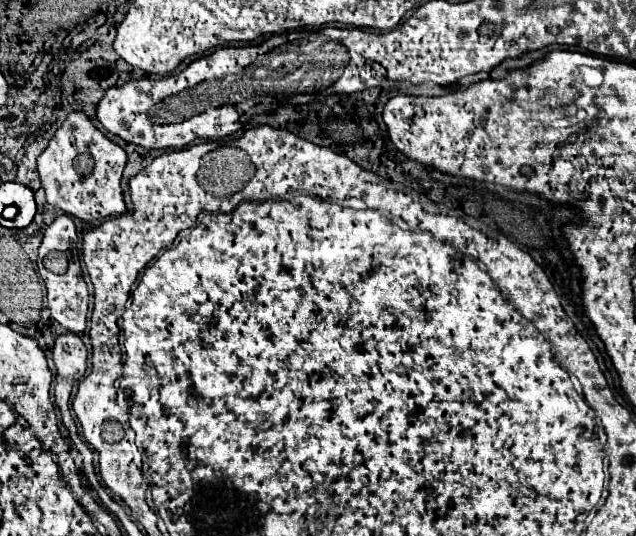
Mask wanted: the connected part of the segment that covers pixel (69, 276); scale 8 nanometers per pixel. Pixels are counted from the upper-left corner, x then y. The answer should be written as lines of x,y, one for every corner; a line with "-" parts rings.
39,259
39,275
47,287
47,307
51,317
71,333
83,333
87,325
87,285
81,269
69,269
63,275
51,273

